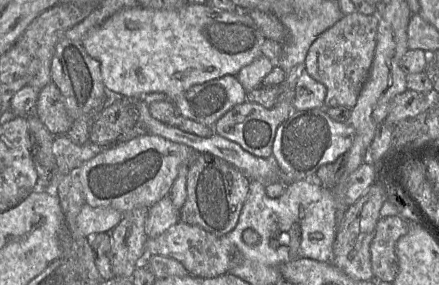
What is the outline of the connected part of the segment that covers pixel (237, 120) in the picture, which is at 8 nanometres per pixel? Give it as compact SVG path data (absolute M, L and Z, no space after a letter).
M300 64L295 68L291 68L287 77L285 77L282 85L286 86L286 99L276 105L272 109L264 108L263 106L245 101L238 104L226 112L215 124L214 131L233 142L239 144L244 150L249 153L265 158L272 159L273 142L277 132L277 128L285 122L295 111L293 100L295 96L295 85L301 72L305 70L305 65Z

